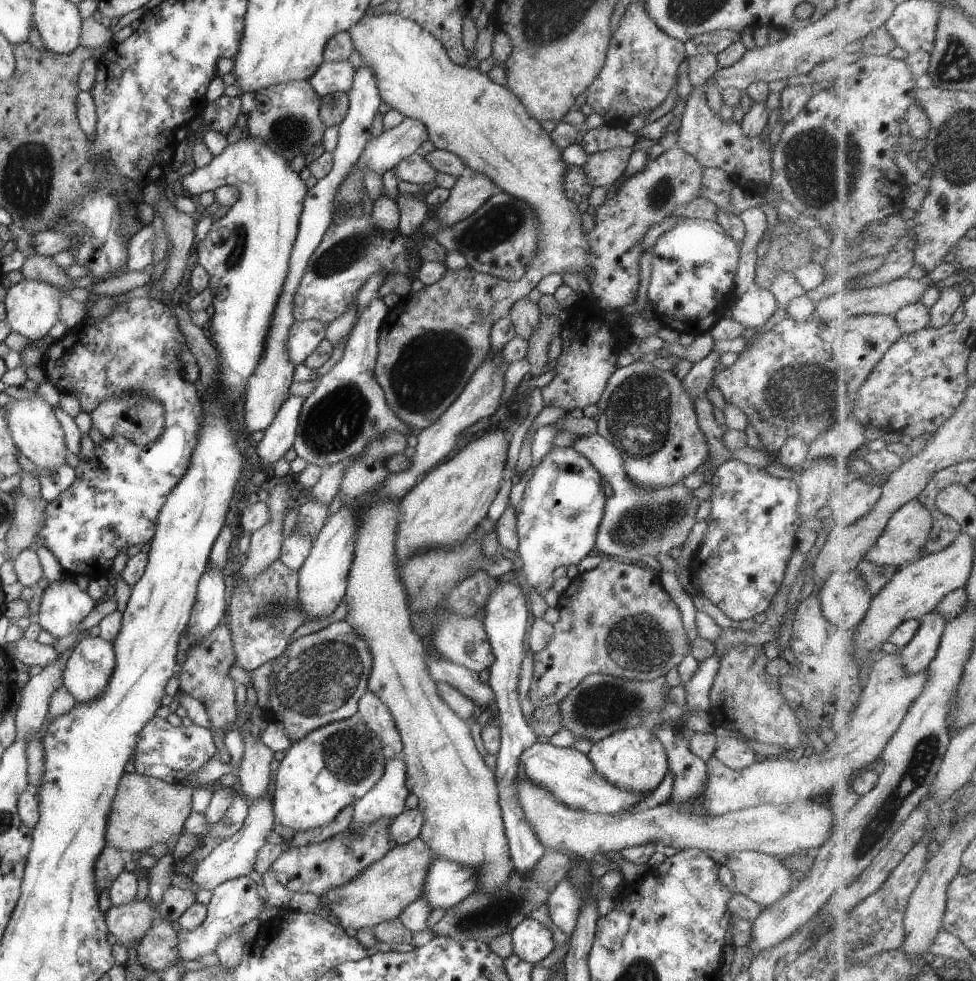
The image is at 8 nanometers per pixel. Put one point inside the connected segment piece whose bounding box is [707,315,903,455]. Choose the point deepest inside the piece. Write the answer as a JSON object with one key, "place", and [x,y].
{"place":[794,380]}

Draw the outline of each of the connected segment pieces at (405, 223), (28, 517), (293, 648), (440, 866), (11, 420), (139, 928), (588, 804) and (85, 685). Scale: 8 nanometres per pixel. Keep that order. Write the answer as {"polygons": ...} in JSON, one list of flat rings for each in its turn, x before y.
{"polygons":[[[397,193,395,200,399,211,397,232,402,235,410,235,429,216,430,208,424,200,412,197,411,193]],[[19,491,12,496,14,517,4,536,6,547,2,553,4,560,9,562,13,562,21,550,33,546,36,532,44,525,46,507,46,502,41,498,29,500]],[[343,619,297,638,273,660,272,672,268,676,270,710,266,719,283,724,287,738,298,741,320,726,350,717,358,710,360,696,367,691,371,661,367,643]],[[435,859,426,870,420,896,424,898,424,901,428,902,430,910,435,908,447,910,460,900,463,900,468,894,471,894,476,889,477,880,474,870,470,869,469,866,460,865,455,861]],[[36,393,29,399,11,400,5,405,5,420,12,441,19,453,27,457,38,470,52,469,64,463,66,448,63,429,54,415,54,410]],[[145,898,141,902,133,900,122,905,110,905,104,915,108,932,116,936,117,943,128,949,136,946,157,913]],[[535,741,521,751,518,762,523,766,527,780,549,791,557,802,588,813,625,812,647,794,632,793,613,786,595,772,586,754,571,747,556,747,549,742]],[[101,637,79,639,72,648,62,672,62,685,75,702,97,698,106,687,114,667,111,642]]]}

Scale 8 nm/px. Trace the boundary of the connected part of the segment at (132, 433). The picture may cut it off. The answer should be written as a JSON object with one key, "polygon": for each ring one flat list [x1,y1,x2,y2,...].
{"polygon":[[131,393,101,401,91,412,91,424,104,437,123,437,134,445,156,444,161,434,164,418,163,407,159,401,152,401,142,393]]}

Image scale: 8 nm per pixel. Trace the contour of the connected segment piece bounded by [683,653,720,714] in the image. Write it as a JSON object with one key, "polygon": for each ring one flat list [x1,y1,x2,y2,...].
{"polygon":[[713,653,705,660,698,662,694,674,683,685,686,698,683,714,685,714,685,710,707,713,709,704,708,692,718,671,719,660,718,654]]}

